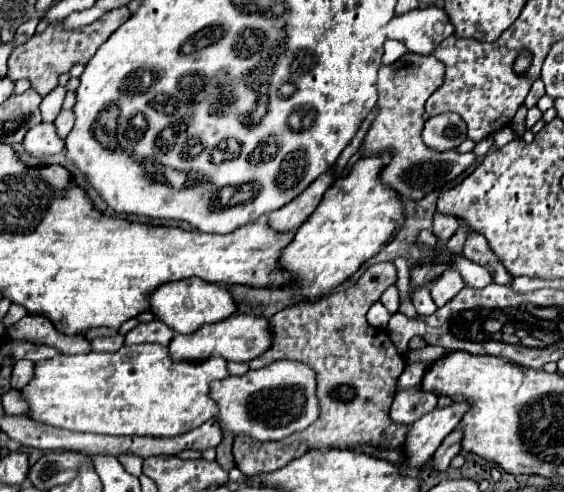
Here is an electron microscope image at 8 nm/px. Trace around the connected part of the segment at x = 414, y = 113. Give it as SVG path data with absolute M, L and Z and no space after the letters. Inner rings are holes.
M406 53L392 65L384 65L378 71L378 119L374 127L370 127L370 135L366 135L366 143L362 143L364 157L378 155L382 151L392 151L390 165L382 171L382 181L398 189L402 197L420 199L430 191L442 189L452 179L456 179L462 171L470 167L476 159L474 153L458 153L450 151L434 151L428 149L422 141L424 129L424 103L426 99L442 85L444 81L444 63L434 55L414 55Z

